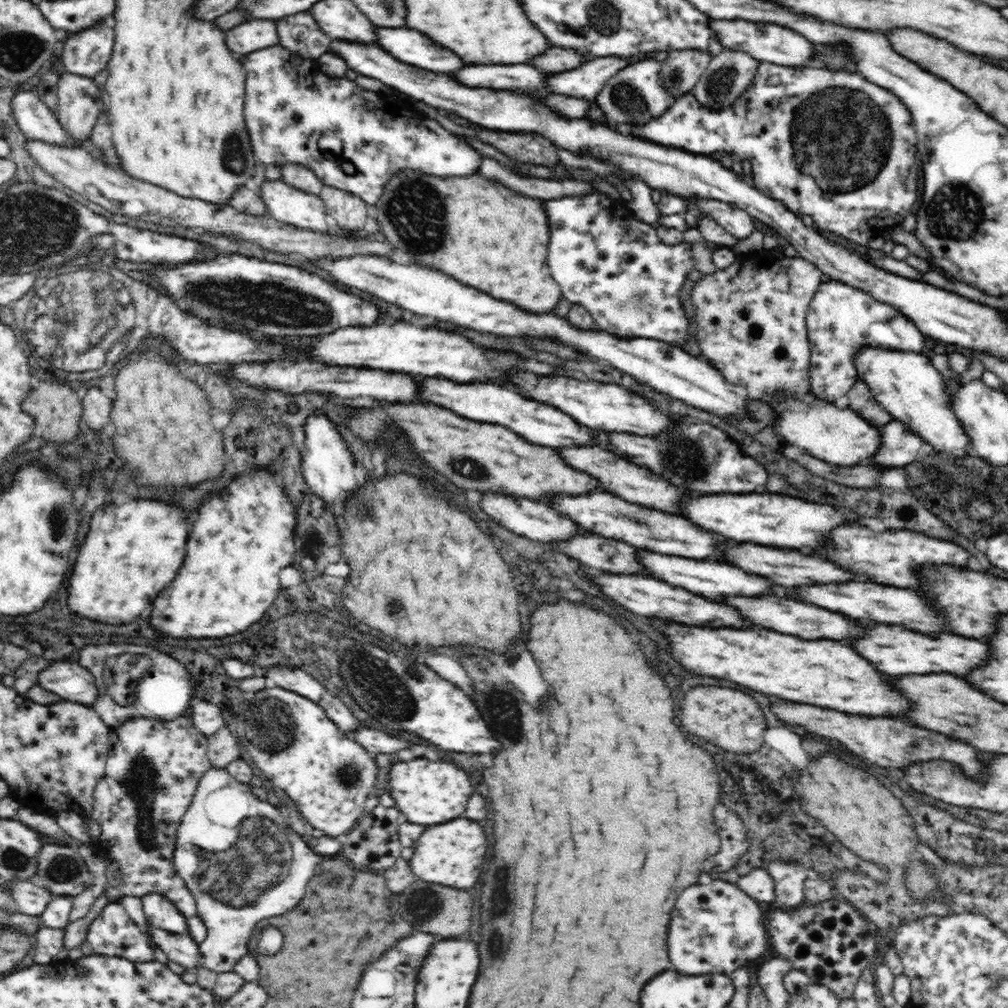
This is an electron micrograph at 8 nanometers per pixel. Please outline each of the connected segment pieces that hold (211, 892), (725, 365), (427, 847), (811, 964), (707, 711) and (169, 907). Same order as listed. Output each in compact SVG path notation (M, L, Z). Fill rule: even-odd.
M212 768L200 777L192 804L178 825L175 845L172 856L175 869L193 894L197 915L206 925L206 938L198 943L199 965L216 973L234 971L239 960L250 953L248 940L256 923L296 908L304 896L306 884L312 876L323 872L322 856L314 854L300 836L292 836L292 832L288 832L288 820L284 820L272 804L258 799L250 790L249 783L236 780L224 768ZM190 846L196 846L196 854L200 856L198 870L188 862Z
M766 249L766 266L756 266L748 260L740 260L737 256L736 260L724 270L716 270L713 274L708 274L704 278L698 280L690 292L692 304L694 305L694 322L696 322L696 335L698 345L701 350L701 356L708 364L718 369L722 376L732 383L733 386L744 386L747 390L748 398L752 400L761 400L770 404L774 399L777 399L782 393L784 395L792 395L792 397L803 397L810 394L811 386L809 381L809 366L810 366L810 345L808 340L806 313L812 300L813 294L819 289L822 284L823 273L815 266L814 263L802 257L786 257L779 254L775 249Z
M456 818L446 824L430 826L417 840L412 858L409 860L412 872L416 878L424 882L444 884L458 890L466 890L476 886L482 874L482 866L488 852L488 838L482 826L468 818Z
M840 897L816 905L804 904L787 910L778 908L769 914L766 930L780 957L785 958L793 969L807 974L812 984L833 990L840 1000L853 996L862 972L873 966L876 929Z
M698 686L686 692L678 712L680 724L694 736L712 742L734 754L756 752L764 742L766 720L756 700L740 690L720 688L720 686Z
M158 893L141 897L146 918L154 928L161 928L171 933L186 933L185 916L176 909L174 903Z

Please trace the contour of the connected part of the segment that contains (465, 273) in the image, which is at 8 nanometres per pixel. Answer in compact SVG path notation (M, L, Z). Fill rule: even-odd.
M398 172L400 176L392 176L392 179L384 184L384 190L382 198L371 207L371 212L378 218L378 224L382 228L382 232L386 234L386 238L390 240L392 246L400 248L402 252L406 252L410 256L412 262L422 262L422 264L430 264L438 270L442 270L444 274L460 280L462 284L468 284L468 286L474 286L486 294L490 294L492 298L496 300L504 300L504 302L512 302L516 304L518 308L526 310L526 312L536 312L536 314L544 314L544 312L550 312L556 302L562 298L560 294L560 288L558 284L552 280L550 276L550 270L546 266L546 254L548 254L548 236L549 226L547 221L547 214L545 214L544 202L542 200L534 200L534 198L528 198L528 196L522 196L522 194L516 194L508 188L504 188L502 184L494 184L494 182L488 182L488 180L482 180L478 174L472 174L472 176L466 176L466 178L456 178L456 180L440 180L440 178L432 178L428 174L418 174L418 172ZM526 274L532 274L530 280L522 280Z

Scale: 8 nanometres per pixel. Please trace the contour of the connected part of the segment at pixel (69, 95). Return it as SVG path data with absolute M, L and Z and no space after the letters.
M66 72L60 74L55 117L74 141L86 141L91 136L92 128L104 110L99 99L101 91L91 78Z

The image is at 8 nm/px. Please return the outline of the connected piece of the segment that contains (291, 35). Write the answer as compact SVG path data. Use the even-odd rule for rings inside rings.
M309 11L279 18L276 30L279 44L305 59L317 59L328 52L331 38L321 31Z

